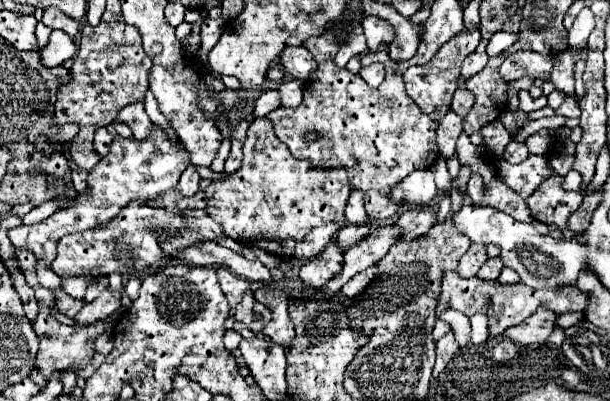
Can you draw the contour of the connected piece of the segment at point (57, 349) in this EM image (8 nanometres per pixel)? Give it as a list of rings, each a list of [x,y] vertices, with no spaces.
[[[17,249],[17,259],[19,259],[19,265],[21,265],[21,269],[23,269],[23,275],[25,275],[27,283],[33,287],[35,297],[37,297],[37,301],[39,301],[39,315],[37,315],[37,319],[33,321],[33,329],[35,329],[35,333],[37,333],[37,337],[39,337],[37,367],[43,371],[45,379],[47,379],[47,373],[53,373],[53,371],[73,371],[73,373],[79,373],[79,371],[93,359],[93,355],[95,355],[95,341],[97,341],[99,335],[105,333],[107,325],[111,325],[111,323],[107,323],[107,321],[95,321],[95,323],[91,323],[89,327],[79,327],[79,329],[59,323],[59,321],[51,315],[51,307],[55,305],[53,293],[51,293],[49,289],[41,287],[41,285],[35,281],[35,279],[37,279],[37,277],[35,277],[35,263],[37,263],[35,255],[31,255],[31,251],[27,251],[27,249]]]

